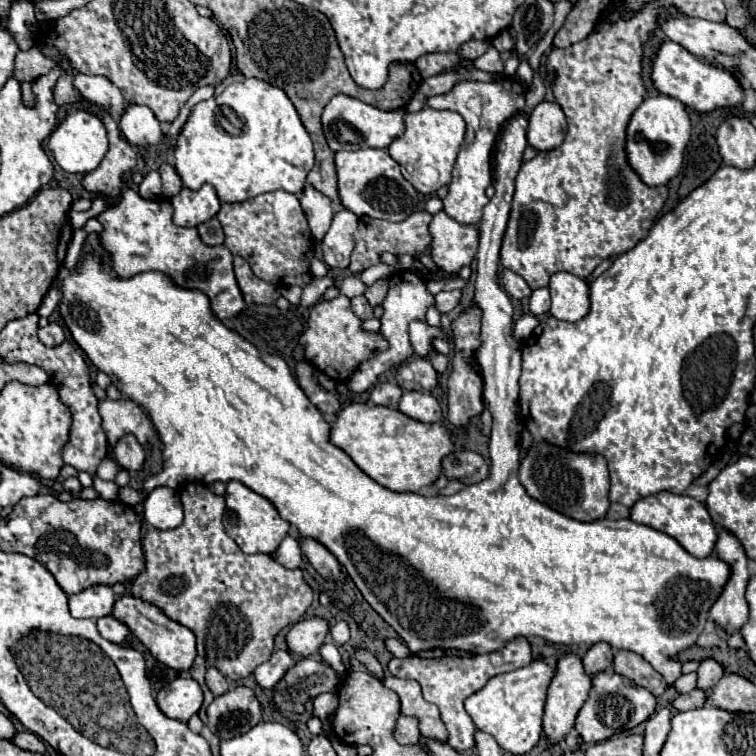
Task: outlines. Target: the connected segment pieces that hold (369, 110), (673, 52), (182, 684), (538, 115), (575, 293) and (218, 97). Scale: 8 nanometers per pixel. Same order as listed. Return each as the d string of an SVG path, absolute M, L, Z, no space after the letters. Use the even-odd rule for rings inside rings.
M335 95L327 105L321 115L325 139L333 151L345 149L345 151L355 151L355 149L365 149L365 147L375 147L375 149L385 149L391 145L393 139L403 135L405 123L403 123L403 109L395 111L383 111L379 107L367 105L359 99L353 99L349 95Z
M665 41L659 51L657 57L653 61L653 83L655 87L669 95L679 99L683 105L707 113L707 111L715 111L721 107L733 107L733 105L741 105L745 95L743 95L743 87L741 83L735 79L735 75L731 75L729 71L715 67L695 55L691 55L687 49L683 49L681 45L673 43L673 41Z
M177 677L169 685L165 685L157 695L159 709L181 723L187 723L191 715L199 711L203 703L203 691L195 679Z
M541 101L529 117L527 141L539 151L551 151L563 143L565 131L567 131L567 119L559 103Z
M555 273L549 281L551 309L549 313L561 321L579 321L589 311L589 287L573 273Z
M241 73L229 75L223 83L215 87L215 95L211 97L211 101L203 103L201 107L197 105L193 109L179 135L173 157L175 157L175 169L185 187L199 189L203 183L211 183L217 189L219 199L229 203L245 201L277 189L297 195L303 191L307 175L315 165L311 137L303 127L291 99L279 87L273 87L263 79L243 77Z

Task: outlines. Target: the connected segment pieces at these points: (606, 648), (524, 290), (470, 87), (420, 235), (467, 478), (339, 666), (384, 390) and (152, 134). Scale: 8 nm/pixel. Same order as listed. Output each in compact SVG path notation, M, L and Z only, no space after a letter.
M595 643L595 647L591 647L583 655L583 665L589 675L611 669L611 663L613 663L613 647L609 643Z
M501 269L501 285L515 299L523 299L523 297L531 295L531 289L525 283L525 279L521 275L509 271L509 269Z
M459 81L455 87L443 95L435 95L427 99L427 105L433 109L449 109L457 111L465 123L467 133L465 141L459 149L455 167L453 167L453 179L449 183L449 193L443 199L445 213L463 225L477 225L483 207L489 203L485 189L491 185L491 151L497 141L497 135L501 131L501 125L511 119L517 111L525 105L523 89L517 81L495 81L495 83L483 83L483 81Z
M415 211L409 215L405 221L399 223L389 223L381 219L371 219L371 217L361 217L359 219L359 229L355 233L355 249L351 255L351 265L349 271L353 275L359 275L363 269L381 263L381 253L395 253L395 255L411 255L419 257L431 247L431 233L429 233L429 223L433 215L429 211Z
M455 451L443 459L443 473L449 479L461 479L463 483L479 483L487 479L489 465L479 453Z
M325 643L321 649L319 649L319 653L321 653L321 657L323 657L323 661L325 663L329 663L339 675L345 675L345 665L343 665L343 661L341 661L341 655L339 655L339 651L337 651L337 647L333 645L333 643Z
M377 383L373 389L371 389L371 401L375 405L385 405L385 407L391 407L395 409L399 405L399 399L403 395L403 389L397 385L397 383Z
M129 105L119 121L119 127L131 145L147 147L163 141L159 119L155 119L155 113L143 105Z

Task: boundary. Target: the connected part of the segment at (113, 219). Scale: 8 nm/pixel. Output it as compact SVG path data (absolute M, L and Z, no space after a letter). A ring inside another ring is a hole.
M125 189L121 193L119 203L113 205L111 209L107 209L105 213L101 213L97 219L103 225L103 231L99 233L101 245L111 253L111 267L117 273L117 277L129 279L131 275L137 275L137 273L161 271L181 289L203 291L211 301L213 315L221 321L231 319L245 307L245 301L241 297L241 291L239 291L235 275L233 275L233 255L229 253L229 249L225 245L215 245L215 247L205 245L195 227L177 227L173 223L173 207L171 207L169 199L167 201L165 199L143 199L143 197L139 197L137 191Z

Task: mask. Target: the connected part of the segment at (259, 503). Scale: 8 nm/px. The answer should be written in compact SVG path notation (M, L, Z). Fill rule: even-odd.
M239 481L227 483L225 499L227 499L227 509L223 515L223 527L225 527L227 535L239 545L239 549L243 553L269 553L269 555L275 553L279 543L289 533L289 523L285 519L281 519L275 505Z

